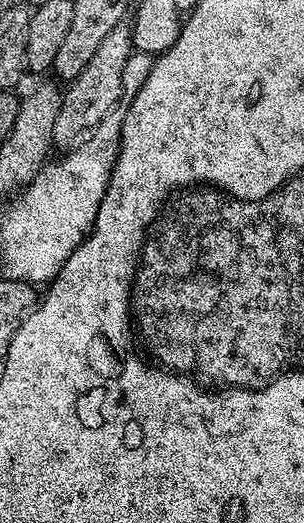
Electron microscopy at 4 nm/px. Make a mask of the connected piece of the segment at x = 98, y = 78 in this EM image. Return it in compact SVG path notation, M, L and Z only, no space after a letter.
M119 27L99 43L99 51L95 51L91 63L79 71L74 81L68 82L61 95L59 115L55 119L53 132L54 146L61 151L68 151L78 145L85 144L98 132L105 113L109 113L121 101L121 92L125 89L125 68L129 65L129 56L134 56L135 48L130 30Z

